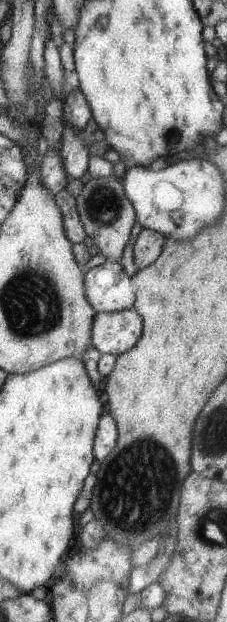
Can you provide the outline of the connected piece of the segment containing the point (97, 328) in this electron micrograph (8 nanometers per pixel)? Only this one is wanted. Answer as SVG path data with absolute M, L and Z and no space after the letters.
M132 309L95 313L90 328L91 345L100 353L118 355L141 336L141 318Z

